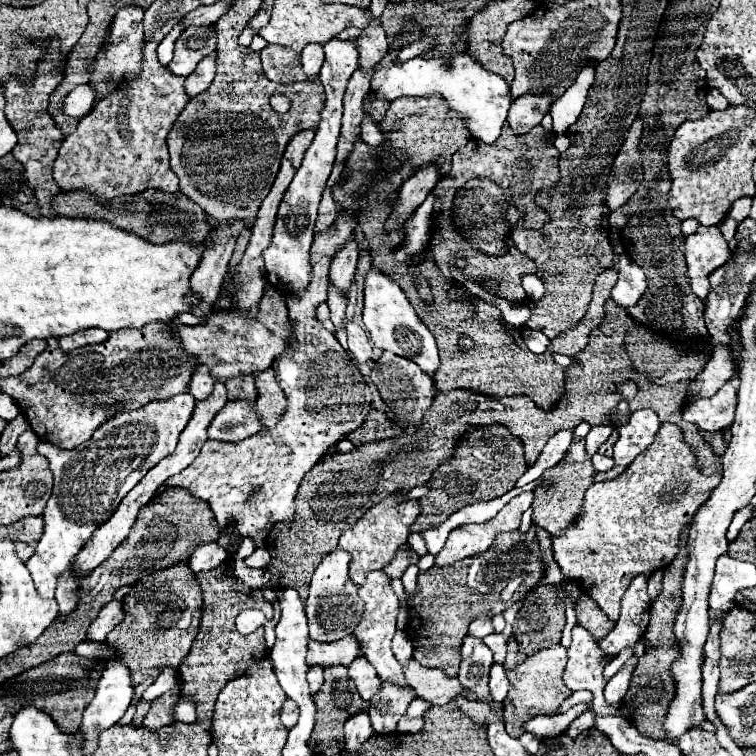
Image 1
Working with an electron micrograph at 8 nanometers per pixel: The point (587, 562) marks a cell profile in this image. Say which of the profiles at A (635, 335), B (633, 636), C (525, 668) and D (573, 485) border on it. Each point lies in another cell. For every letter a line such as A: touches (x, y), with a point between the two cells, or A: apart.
A: touches (691, 449)
B: touches (624, 593)
C: apart
D: touches (578, 513)

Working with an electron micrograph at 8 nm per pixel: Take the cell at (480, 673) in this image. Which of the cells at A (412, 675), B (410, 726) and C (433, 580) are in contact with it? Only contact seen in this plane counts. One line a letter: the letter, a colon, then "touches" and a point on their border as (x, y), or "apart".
A: touches (462, 685)
B: apart
C: touches (459, 654)

